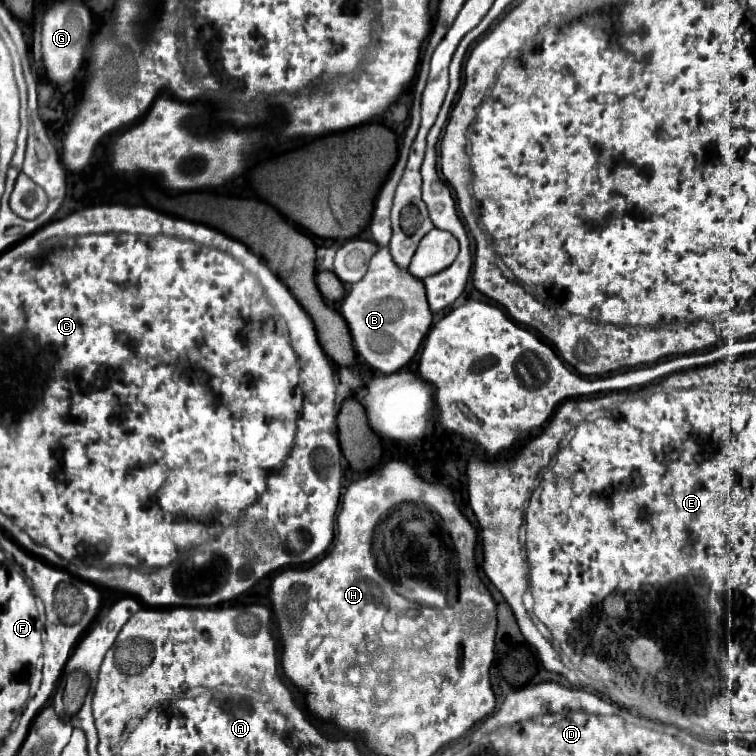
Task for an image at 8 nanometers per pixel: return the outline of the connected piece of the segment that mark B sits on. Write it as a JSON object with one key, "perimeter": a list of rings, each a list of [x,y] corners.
{"perimeter":[[[387,246],[375,252],[367,274],[349,288],[339,312],[349,326],[355,352],[383,374],[401,370],[415,356],[433,318],[423,282],[411,278],[409,272],[399,272]]]}

